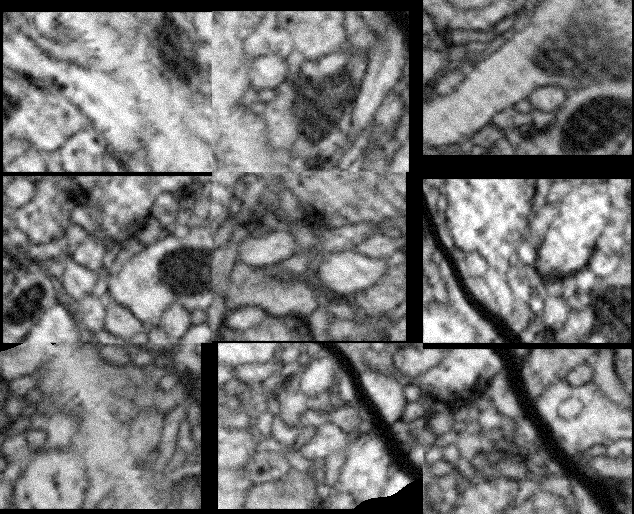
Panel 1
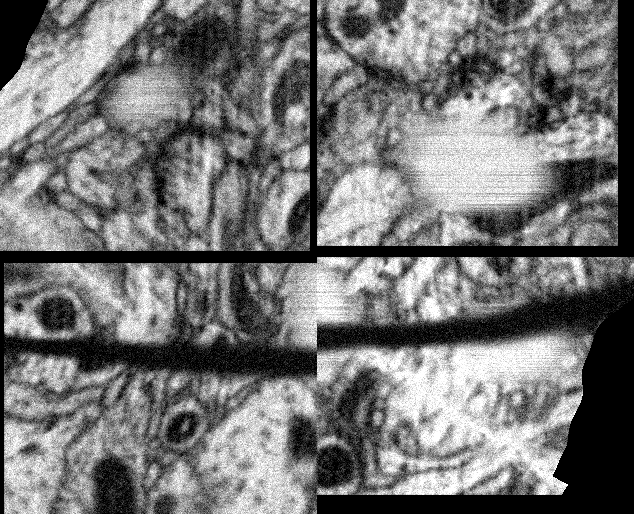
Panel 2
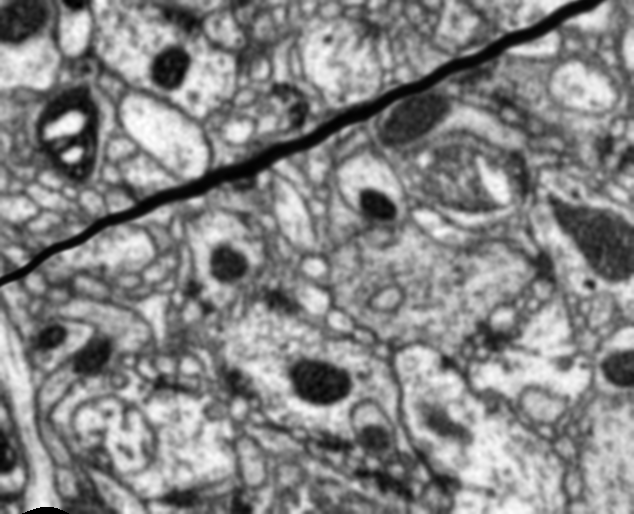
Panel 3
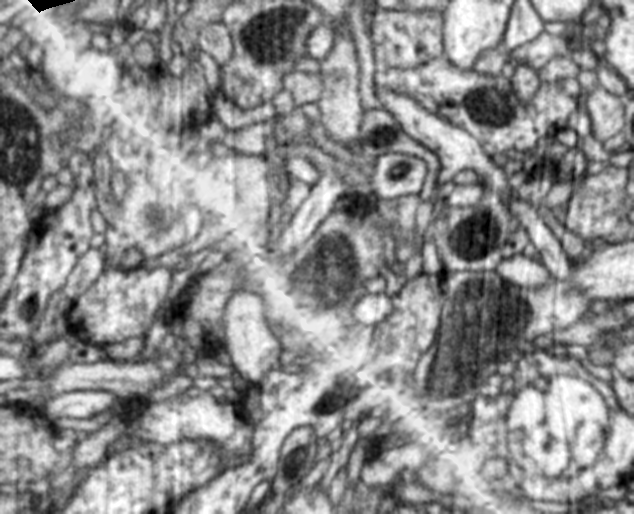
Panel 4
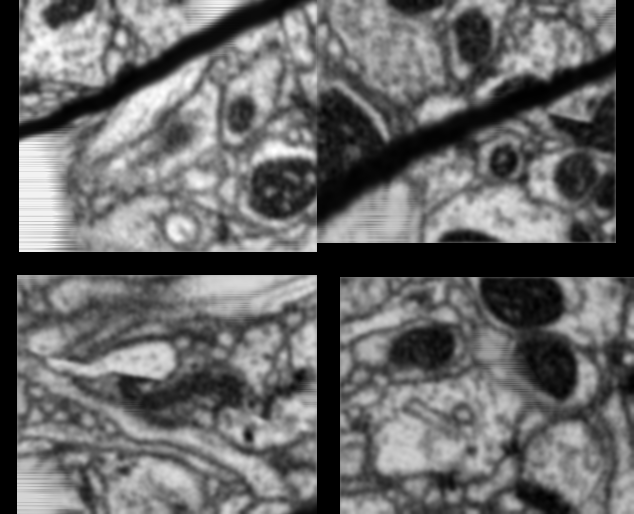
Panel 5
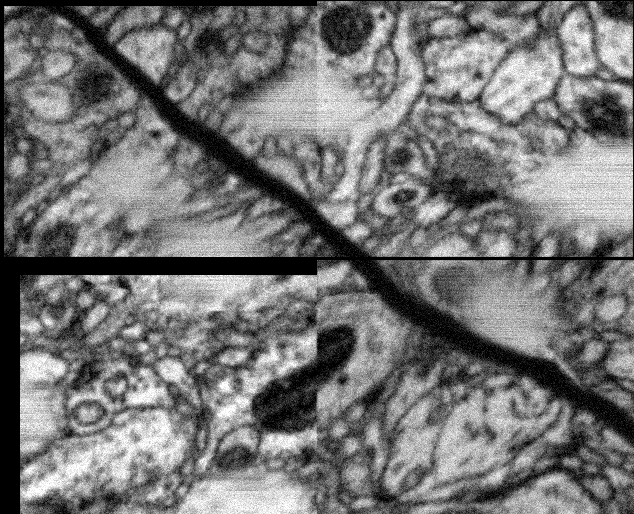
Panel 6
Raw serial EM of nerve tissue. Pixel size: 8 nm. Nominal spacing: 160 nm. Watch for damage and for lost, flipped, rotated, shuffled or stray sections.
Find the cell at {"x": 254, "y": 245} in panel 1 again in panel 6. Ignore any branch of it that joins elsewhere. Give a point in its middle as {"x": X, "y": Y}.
{"x": 34, "y": 370}

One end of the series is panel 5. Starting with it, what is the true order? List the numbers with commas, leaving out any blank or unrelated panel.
5, 2, 3, 6, 4, 1

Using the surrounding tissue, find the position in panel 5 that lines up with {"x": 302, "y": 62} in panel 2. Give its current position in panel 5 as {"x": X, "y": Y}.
{"x": 131, "y": 477}

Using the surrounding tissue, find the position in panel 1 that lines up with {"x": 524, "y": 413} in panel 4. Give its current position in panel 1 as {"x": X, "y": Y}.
{"x": 83, "y": 494}

